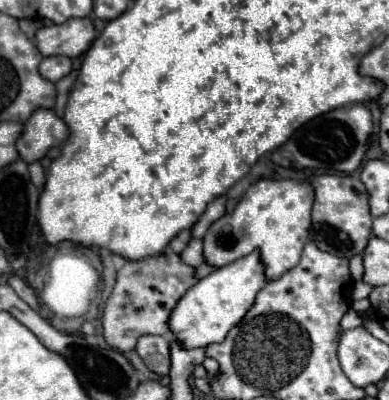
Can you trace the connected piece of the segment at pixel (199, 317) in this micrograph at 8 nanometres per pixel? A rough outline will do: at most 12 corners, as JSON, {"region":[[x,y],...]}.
{"region":[[257,251],[197,281],[167,325],[185,349],[221,343],[265,273]]}

